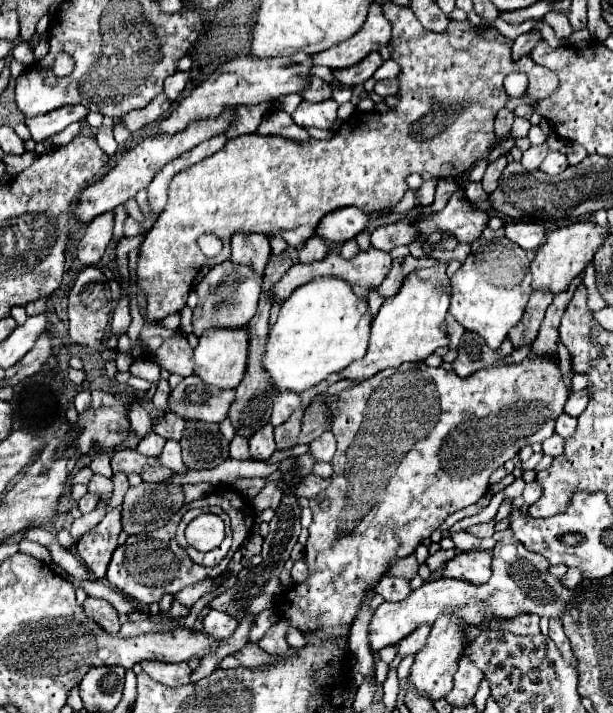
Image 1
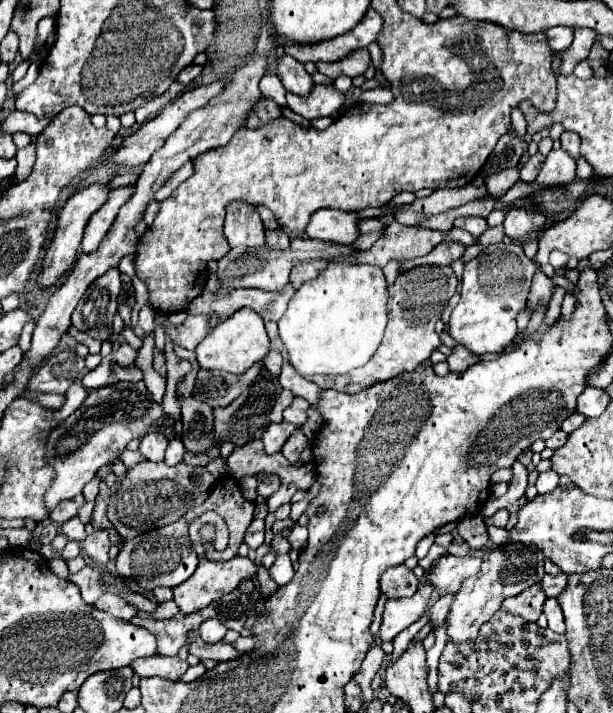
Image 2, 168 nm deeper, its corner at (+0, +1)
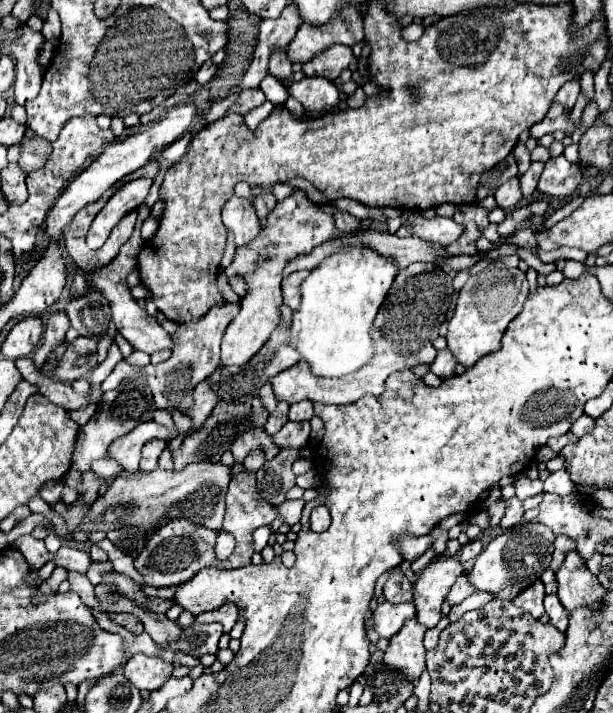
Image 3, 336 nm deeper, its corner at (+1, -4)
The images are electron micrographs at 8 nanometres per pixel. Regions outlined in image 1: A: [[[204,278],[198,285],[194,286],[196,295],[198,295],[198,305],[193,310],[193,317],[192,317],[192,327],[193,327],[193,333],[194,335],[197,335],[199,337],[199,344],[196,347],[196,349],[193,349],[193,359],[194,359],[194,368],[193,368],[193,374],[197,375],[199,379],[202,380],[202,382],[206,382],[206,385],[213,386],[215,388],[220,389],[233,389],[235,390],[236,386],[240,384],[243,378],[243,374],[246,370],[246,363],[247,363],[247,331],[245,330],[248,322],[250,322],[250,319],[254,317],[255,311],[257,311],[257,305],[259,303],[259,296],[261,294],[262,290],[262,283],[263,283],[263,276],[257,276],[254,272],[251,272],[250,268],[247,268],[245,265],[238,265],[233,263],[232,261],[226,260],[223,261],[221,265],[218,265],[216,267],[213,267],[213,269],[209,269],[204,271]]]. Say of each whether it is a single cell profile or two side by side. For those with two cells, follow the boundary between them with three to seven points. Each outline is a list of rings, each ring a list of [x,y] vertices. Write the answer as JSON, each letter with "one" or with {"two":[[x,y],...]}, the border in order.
{"A":{"two":[[244,328],[211,327],[199,338]]}}

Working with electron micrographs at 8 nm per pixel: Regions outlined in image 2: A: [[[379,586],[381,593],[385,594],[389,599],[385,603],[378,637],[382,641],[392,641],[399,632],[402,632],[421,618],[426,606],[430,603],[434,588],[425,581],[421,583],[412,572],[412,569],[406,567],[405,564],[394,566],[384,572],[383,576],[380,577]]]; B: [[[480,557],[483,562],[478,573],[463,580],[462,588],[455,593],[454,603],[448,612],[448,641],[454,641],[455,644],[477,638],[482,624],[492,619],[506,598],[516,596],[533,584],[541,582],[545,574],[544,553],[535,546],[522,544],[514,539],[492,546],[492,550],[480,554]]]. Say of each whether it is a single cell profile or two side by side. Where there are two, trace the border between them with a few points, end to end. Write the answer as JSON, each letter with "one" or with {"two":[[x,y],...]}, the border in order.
{"A":{"two":[[420,582],[416,591],[411,595],[389,599]]},"B":"one"}

